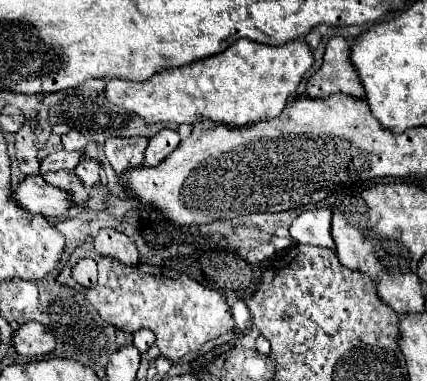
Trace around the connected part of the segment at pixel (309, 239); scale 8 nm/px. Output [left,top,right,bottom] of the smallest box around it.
[291,210,333,248]

